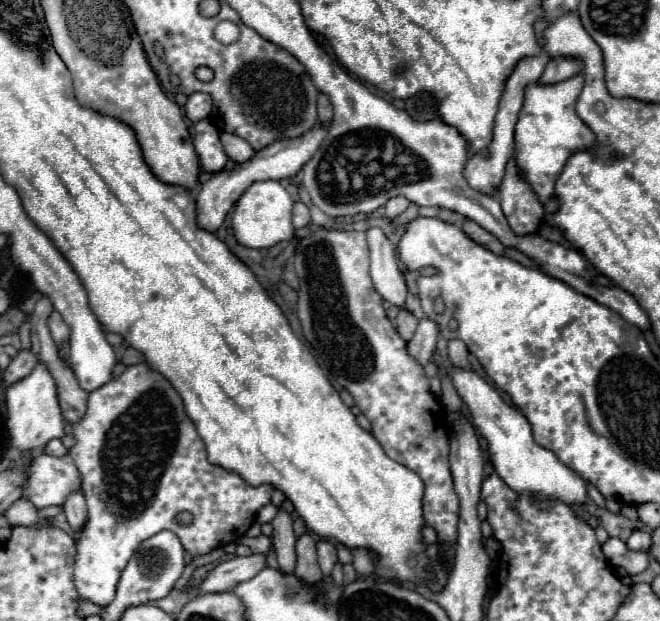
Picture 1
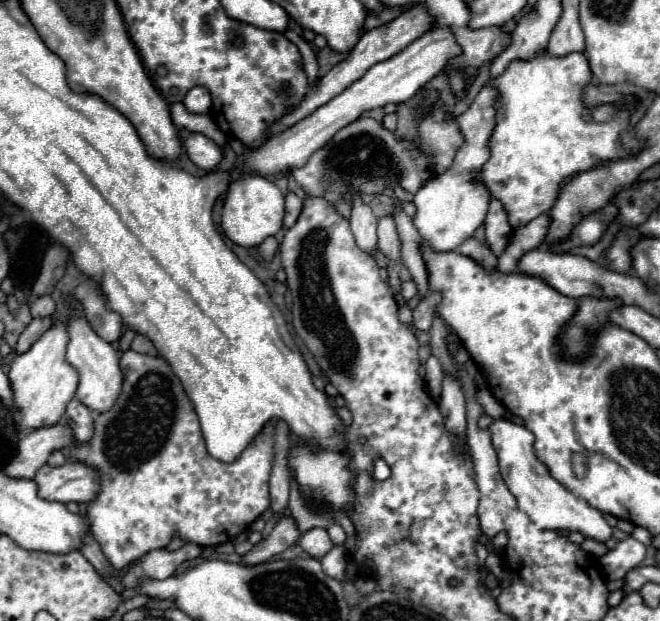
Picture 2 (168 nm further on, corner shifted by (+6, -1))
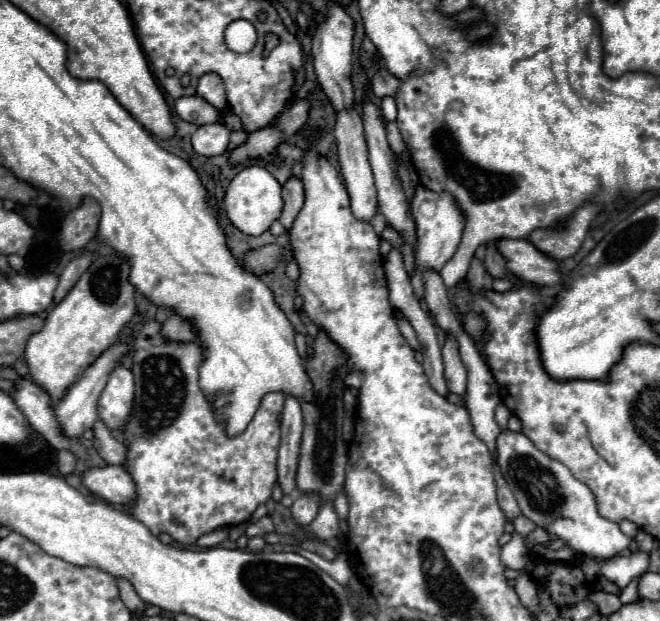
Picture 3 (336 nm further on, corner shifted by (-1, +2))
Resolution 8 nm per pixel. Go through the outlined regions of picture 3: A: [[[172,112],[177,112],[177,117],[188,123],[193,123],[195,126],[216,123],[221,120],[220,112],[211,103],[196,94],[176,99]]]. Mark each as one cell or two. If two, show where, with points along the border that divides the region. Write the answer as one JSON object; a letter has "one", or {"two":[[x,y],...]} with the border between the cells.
{"A":"one"}

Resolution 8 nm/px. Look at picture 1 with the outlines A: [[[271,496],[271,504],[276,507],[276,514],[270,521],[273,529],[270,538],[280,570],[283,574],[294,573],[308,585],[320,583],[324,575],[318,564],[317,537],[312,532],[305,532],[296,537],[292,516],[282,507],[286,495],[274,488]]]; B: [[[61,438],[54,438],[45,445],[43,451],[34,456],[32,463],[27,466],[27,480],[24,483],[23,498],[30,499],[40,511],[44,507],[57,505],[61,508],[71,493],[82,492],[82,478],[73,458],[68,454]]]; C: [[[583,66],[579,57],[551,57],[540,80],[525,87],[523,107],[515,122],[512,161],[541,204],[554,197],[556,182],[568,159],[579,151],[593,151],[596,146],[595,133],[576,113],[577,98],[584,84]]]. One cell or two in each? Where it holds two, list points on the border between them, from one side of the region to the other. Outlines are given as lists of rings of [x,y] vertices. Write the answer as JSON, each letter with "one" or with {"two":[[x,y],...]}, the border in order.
{"A":{"two":[[297,537],[294,543],[296,554],[294,572]]},"B":{"two":[[42,451],[53,456],[67,454]]},"C":{"two":[[581,72],[556,82],[542,83],[538,81]]}}

